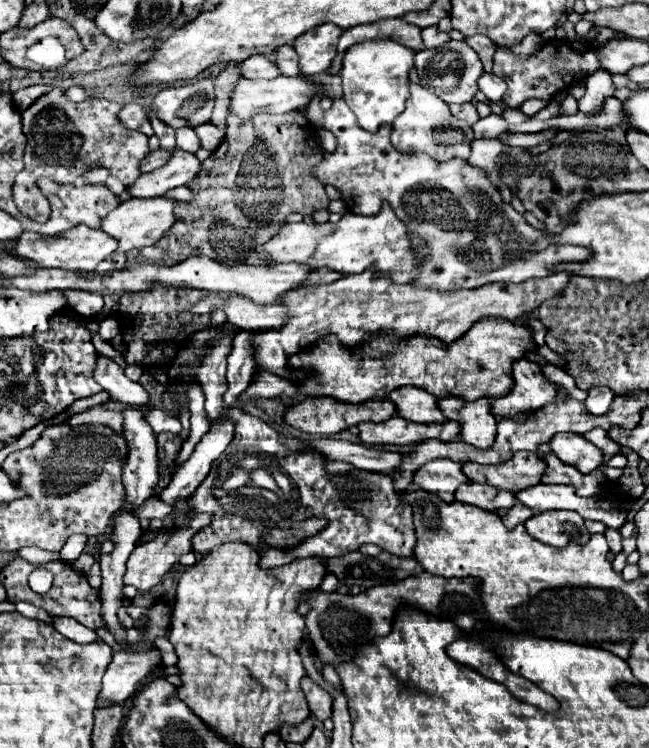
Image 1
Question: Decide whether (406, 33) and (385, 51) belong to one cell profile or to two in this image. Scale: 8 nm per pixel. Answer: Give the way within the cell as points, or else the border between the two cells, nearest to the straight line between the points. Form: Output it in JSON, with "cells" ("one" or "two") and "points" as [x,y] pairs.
{"cells":"two","points":[[339,75],[346,52],[352,46],[362,42],[393,40],[398,42],[398,44],[402,44],[402,46],[410,48],[415,53]]}

